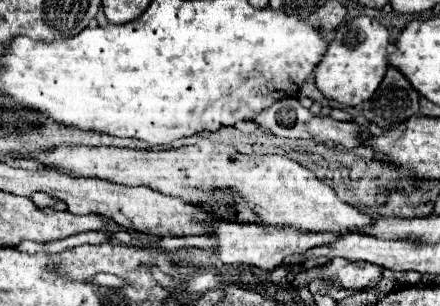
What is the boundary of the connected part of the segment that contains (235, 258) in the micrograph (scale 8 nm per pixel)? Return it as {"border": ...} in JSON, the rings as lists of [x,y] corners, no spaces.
{"border":[[[216,222],[212,228],[212,236],[218,240],[218,250],[214,252],[224,264],[250,264],[256,268],[262,268],[264,272],[276,270],[282,264],[284,256],[290,254],[302,254],[308,248],[314,246],[324,246],[328,242],[336,242],[336,238],[342,238],[342,234],[320,234],[320,232],[310,232],[310,230],[292,230],[288,226],[278,228],[278,226],[248,226],[248,224],[236,224],[236,222]]]}

